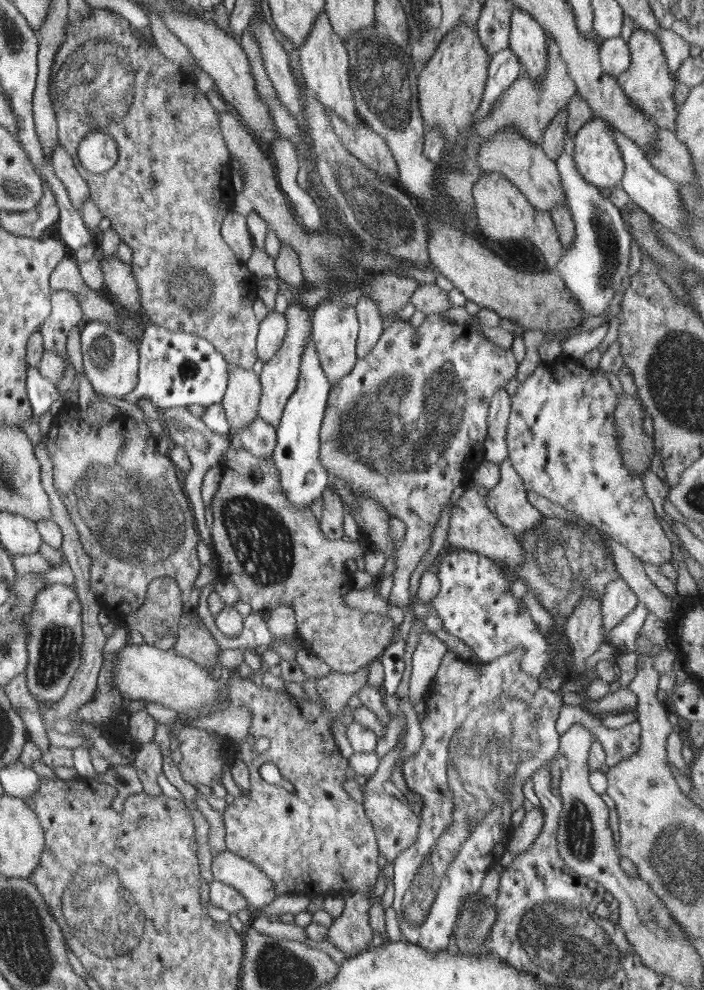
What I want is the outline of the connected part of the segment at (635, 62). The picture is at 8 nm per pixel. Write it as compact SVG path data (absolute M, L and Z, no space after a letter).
M635 28L627 43L629 44L631 63L622 74L617 76L617 81L634 108L638 108L640 112L650 117L659 128L675 132L679 106L674 102L673 94L677 81L668 68L667 58L658 34Z

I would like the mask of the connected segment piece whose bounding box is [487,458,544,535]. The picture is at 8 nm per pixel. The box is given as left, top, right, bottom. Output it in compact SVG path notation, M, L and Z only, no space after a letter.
M508 458L499 463L499 469L500 482L494 488L488 488L489 509L516 535L537 528L544 516L527 499L527 488L523 478L517 474Z

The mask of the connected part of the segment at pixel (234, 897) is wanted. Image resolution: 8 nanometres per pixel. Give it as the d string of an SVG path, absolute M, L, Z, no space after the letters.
M212 881L209 897L212 906L218 906L230 913L228 923L232 924L232 928L236 928L238 935L243 934L247 926L239 920L236 913L244 908L251 908L243 893L238 892L232 885Z

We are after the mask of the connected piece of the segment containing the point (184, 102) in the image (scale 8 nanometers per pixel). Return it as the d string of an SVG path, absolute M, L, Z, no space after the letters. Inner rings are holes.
M91 8L91 13L90 13L90 15L89 15L89 16L88 16L88 17L84 17L84 16L81 16L81 15L79 15L79 14L77 14L77 13L76 13L76 14L73 14L73 17L72 17L72 16L71 16L71 15L70 15L70 20L69 20L69 23L68 23L68 24L67 24L67 27L66 27L66 40L64 40L64 42L63 42L63 43L62 43L62 44L61 44L61 45L60 45L60 48L59 48L59 49L58 49L58 52L56 52L56 56L55 56L55 57L54 57L54 64L53 64L53 67L52 67L52 74L51 74L51 79L50 79L50 84L49 84L49 87L50 87L50 92L49 92L49 95L50 95L50 96L52 96L52 97L53 97L53 98L54 98L54 88L56 88L56 77L55 77L55 76L56 76L56 74L58 74L58 72L60 72L60 68L62 68L62 62L64 62L64 60L66 60L66 58L68 58L68 56L70 56L70 54L72 54L72 52L74 52L74 50L76 50L76 48L78 48L78 46L80 46L80 44L84 44L84 42L86 42L86 40L90 40L90 38L96 38L96 36L106 36L106 38L116 38L116 42L118 42L118 44L126 44L126 50L128 50L128 52L130 52L130 56L132 56L132 60L130 60L130 62L132 62L132 66L134 66L134 70L136 70L136 74L138 74L138 78L136 78L136 80L138 80L138 82L140 82L140 84L136 84L136 92L134 92L134 100L132 100L132 106L130 106L130 112L128 112L128 114L126 114L126 116L124 116L124 118L122 118L122 134L124 134L124 130L126 130L126 134L124 134L124 136L122 136L122 138L124 138L124 140L122 140L122 156L120 156L120 158L118 158L118 160L117 160L117 161L116 161L116 162L115 162L115 165L114 165L114 166L113 166L113 167L112 167L112 168L111 168L111 169L110 169L110 170L107 170L107 171L106 171L106 172L105 172L105 173L102 173L102 174L100 174L100 175L98 175L98 174L96 174L96 173L93 173L93 172L90 172L90 171L89 171L89 170L88 170L88 169L87 169L87 168L84 168L84 167L83 167L83 166L82 166L82 163L81 163L81 160L80 160L80 159L79 159L79 144L80 144L80 143L81 143L81 142L82 142L82 139L83 139L83 138L84 138L84 137L85 137L85 136L86 136L86 135L87 135L87 128L86 128L86 126L84 126L84 123L83 123L83 121L82 121L82 120L80 120L80 117L79 117L79 116L78 116L78 114L74 114L74 112L70 112L70 110L68 110L68 109L64 109L64 108L62 108L62 106L60 106L60 102L58 102L58 100L54 100L54 101L53 101L53 104L54 104L54 111L55 111L55 115L56 115L56 122L57 122L57 133L58 133L58 138L59 138L59 143L60 143L60 144L61 144L61 145L62 145L62 146L63 146L63 149L64 149L64 150L65 150L65 151L66 151L66 152L68 152L68 154L69 154L69 155L70 155L70 156L71 156L71 157L72 157L72 158L73 158L73 163L74 163L74 166L75 166L75 167L76 167L76 170L77 170L77 171L78 171L78 172L79 172L79 173L80 173L80 174L81 174L81 177L82 177L82 178L83 178L83 179L84 179L84 180L85 180L85 181L86 181L86 182L87 182L87 185L88 185L88 188L89 188L89 194L90 194L90 197L91 197L91 198L92 198L92 200L93 200L93 201L94 201L94 204L96 204L96 206L97 206L97 207L98 207L98 208L99 208L99 209L100 209L100 212L101 212L101 213L102 213L102 214L103 214L103 216L104 216L104 217L106 217L106 218L109 218L109 219L110 219L110 222L111 222L111 227L112 227L112 228L113 228L113 229L114 229L114 230L116 230L116 232L117 232L117 233L118 233L118 234L119 234L119 236L120 236L120 239L121 239L121 240L122 240L122 241L124 241L124 242L125 242L125 243L126 243L126 244L128 244L128 246L130 246L130 248L132 248L132 250L133 250L133 256L134 256L134 258L135 258L135 261L134 261L134 263L133 263L133 265L132 265L132 268L131 268L131 269L132 269L132 272L133 272L133 275L134 275L134 278L135 278L135 279L136 279L136 282L138 282L138 284L137 284L137 285L138 285L138 288L140 288L140 289L141 289L141 290L140 290L140 292L139 292L139 293L140 293L140 296L141 296L141 298L142 298L142 306L144 306L144 312L145 312L145 314L146 314L146 315L147 315L147 317L148 317L148 318L149 318L149 322L150 322L150 323L152 323L152 324L154 324L154 325L157 325L157 326L162 326L162 327L165 327L165 328L166 328L166 329L172 329L172 330L176 330L176 332L188 332L188 333L194 333L194 334L196 334L196 335L197 335L197 336L198 336L198 337L201 337L201 338L204 338L204 339L207 339L207 340L208 340L208 341L210 341L210 342L211 342L211 344L212 344L212 345L214 345L214 346L215 346L215 348L216 348L216 349L218 349L218 350L219 350L219 352L220 352L220 353L222 353L222 354L223 354L223 357L226 357L226 358L227 358L227 359L228 359L228 364L232 364L232 366L233 366L233 367L236 367L236 366L238 366L238 368L244 368L244 370L252 370L252 366L254 366L254 362L256 362L256 334L258 334L258 324L260 324L260 322L258 322L258 320L256 320L256 316L254 316L254 312L252 312L252 304L254 304L254 300L256 300L256 290L254 290L254 288L256 288L256 286L254 286L254 282L256 282L256 280L244 280L244 278L252 278L252 274L250 274L250 272L248 272L248 270L246 270L246 266L242 266L242 264L240 264L240 262L238 262L238 258L236 258L236 256L234 256L234 253L235 253L235 251L234 251L234 250L230 250L230 247L231 247L231 245L229 245L229 244L228 244L228 243L227 243L227 241L226 241L226 240L224 240L224 236L223 236L223 235L222 235L222 226L223 226L223 223L224 223L224 220L225 220L225 216L227 216L227 215L228 215L228 210L220 210L220 206L218 206L218 204L220 204L220 194L214 194L214 190L216 190L216 192L224 192L224 188L216 188L216 186L226 186L226 180L228 180L228 192L230 192L230 164L228 164L228 162L230 162L230 154L228 154L228 149L229 149L229 148L228 148L228 147L227 147L227 144L224 144L224 139L225 139L225 138L224 138L224 136L223 136L223 132L222 132L222 131L221 131L221 118L218 118L218 112L216 112L216 110L214 110L214 106L212 106L212 104L210 104L210 102L208 102L208 100L206 100L206 94L202 94L202 92L200 92L200 90L198 90L198 85L197 85L197 84L190 84L190 82L192 82L192 80L190 80L190 78L188 78L188 76L186 76L186 74L184 74L184 72L182 72L182 70L180 70L180 68L178 68L178 65L175 65L175 64L174 64L174 62L170 62L170 66L168 66L168 60L166 60L166 57L165 57L165 56L164 56L164 55L163 55L163 54L162 54L162 53L161 53L161 52L160 52L160 51L159 51L159 48L158 48L158 47L157 47L157 44L156 44L156 43L155 43L155 40L154 40L154 41L152 41L152 42L151 42L151 45L149 45L149 44L148 44L148 43L143 43L143 42L142 42L142 41L141 41L141 40L140 40L140 39L139 39L139 38L138 38L138 37L137 37L137 36L136 36L136 35L135 35L135 32L134 32L134 31L133 31L133 28L132 28L132 27L131 27L131 25L130 25L130 23L129 23L129 22L128 22L128 20L127 20L127 19L124 19L124 18L123 18L123 17L122 17L122 16L121 16L121 15L119 15L119 14L118 14L118 13L115 13L115 12L114 12L114 11L111 11L111 10L110 10L110 9L93 9L93 8ZM152 50L154 50L154 52L156 52L156 54L158 54L158 56L160 56L160 66L152 66L152 70L142 70L142 68L146 68L146 66L136 66L136 64L138 64L138 62L140 62L140 58L136 58L136 56L138 56L138 54L140 54L140 52L152 52Z

